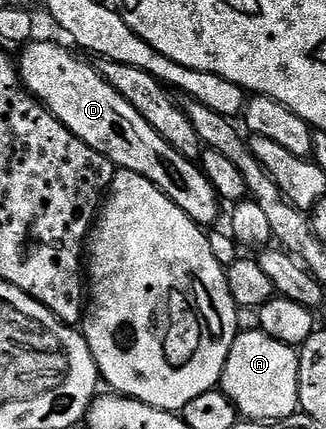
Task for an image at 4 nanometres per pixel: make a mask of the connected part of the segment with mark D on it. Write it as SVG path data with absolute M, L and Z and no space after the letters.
M31 42L21 48L22 60L17 60L16 68L18 74L22 76L23 87L43 107L47 107L73 135L80 137L84 145L96 149L96 153L109 159L115 168L140 173L140 177L152 181L152 185L160 188L193 223L207 225L206 223L216 222L220 200L218 194L214 192L214 187L208 181L208 177L202 172L201 166L195 160L185 159L179 151L172 149L172 145L168 145L168 141L164 141L164 137L160 137L160 133L152 129L152 125L148 125L148 121L144 121L140 113L136 113L134 106L126 100L125 94L119 88L117 91L108 80L98 76L96 68L89 67L84 60L77 59L68 48L61 47L58 43L38 42Z

